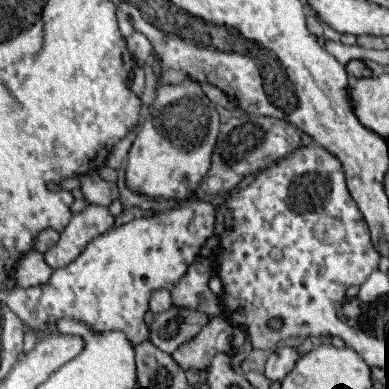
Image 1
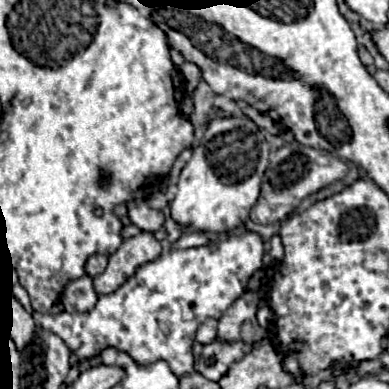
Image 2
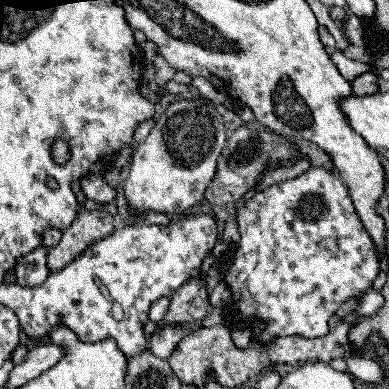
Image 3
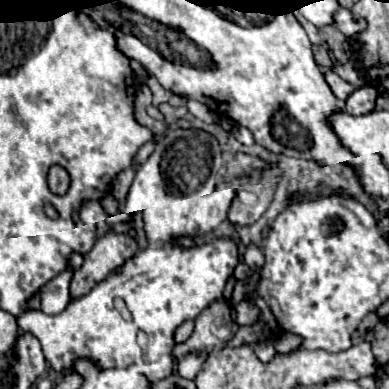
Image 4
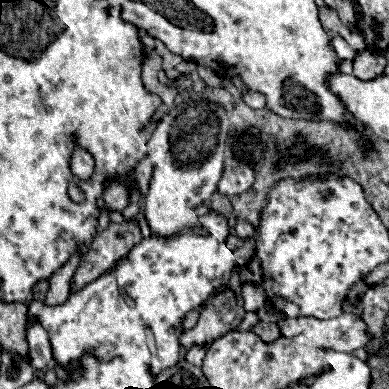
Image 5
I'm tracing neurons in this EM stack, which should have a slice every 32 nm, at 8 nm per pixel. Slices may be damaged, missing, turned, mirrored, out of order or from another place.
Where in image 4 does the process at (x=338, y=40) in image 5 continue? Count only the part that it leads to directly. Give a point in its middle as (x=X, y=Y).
(x=342, y=90)

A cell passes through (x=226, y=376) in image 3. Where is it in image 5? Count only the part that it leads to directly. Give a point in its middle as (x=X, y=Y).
(x=240, y=366)

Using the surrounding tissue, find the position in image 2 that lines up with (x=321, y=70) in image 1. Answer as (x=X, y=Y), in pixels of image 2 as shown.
(x=372, y=102)

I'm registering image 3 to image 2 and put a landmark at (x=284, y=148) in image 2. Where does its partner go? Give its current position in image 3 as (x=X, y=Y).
(x=241, y=128)

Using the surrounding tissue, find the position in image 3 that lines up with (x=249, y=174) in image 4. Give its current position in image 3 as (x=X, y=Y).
(x=250, y=151)

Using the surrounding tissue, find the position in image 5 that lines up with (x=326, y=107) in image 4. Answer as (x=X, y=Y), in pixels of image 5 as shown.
(x=335, y=72)

